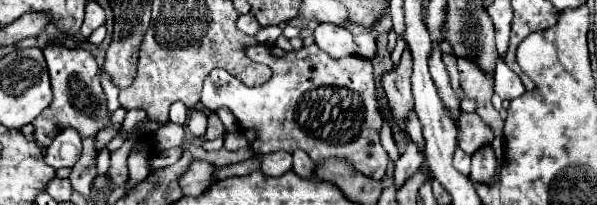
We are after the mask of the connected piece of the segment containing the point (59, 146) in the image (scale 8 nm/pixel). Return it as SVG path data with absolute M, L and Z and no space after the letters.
M65 128L47 148L45 152L45 164L51 168L73 168L77 160L81 158L81 138L73 128Z

